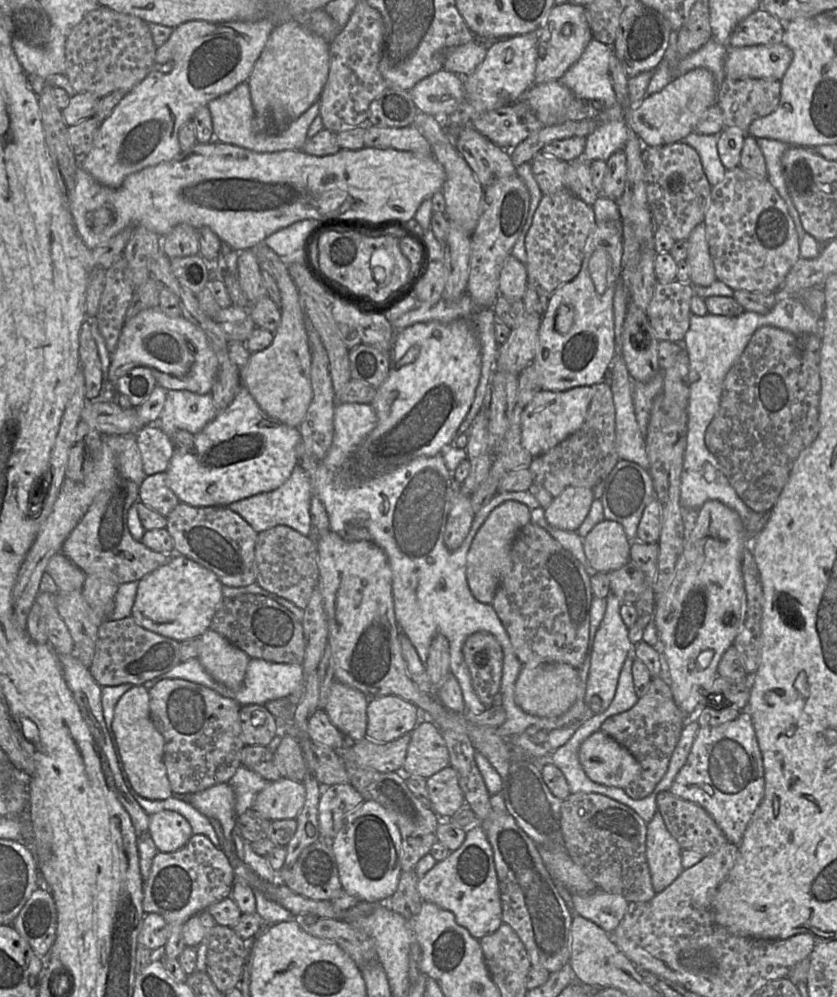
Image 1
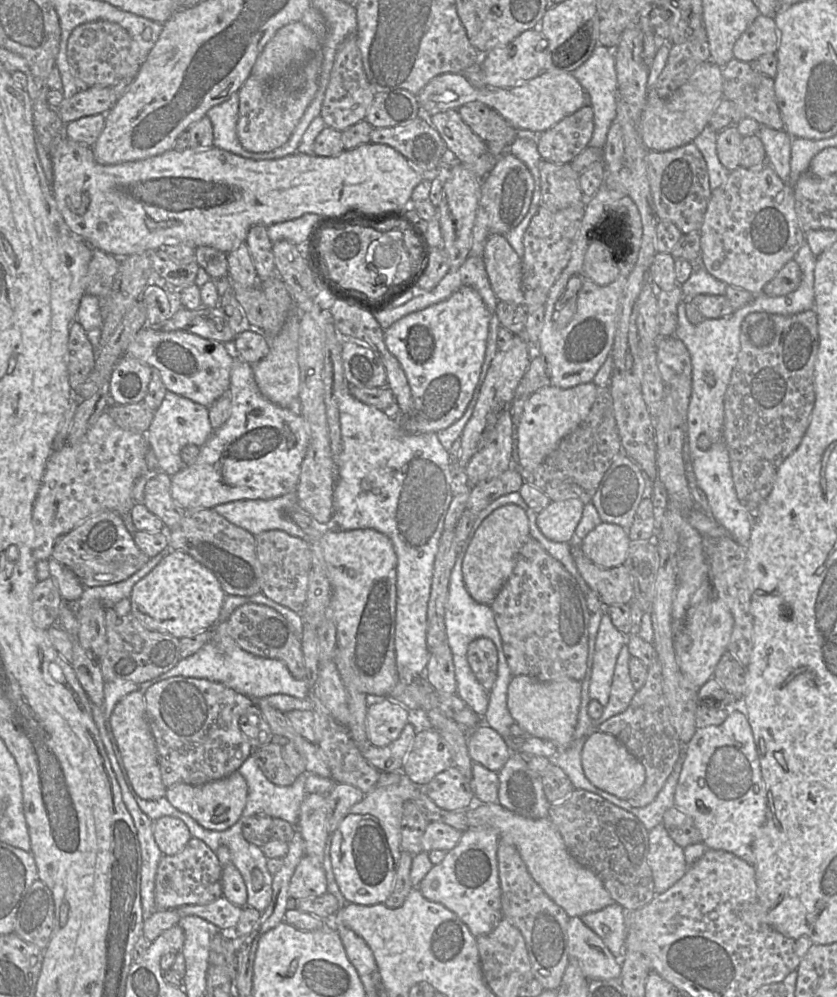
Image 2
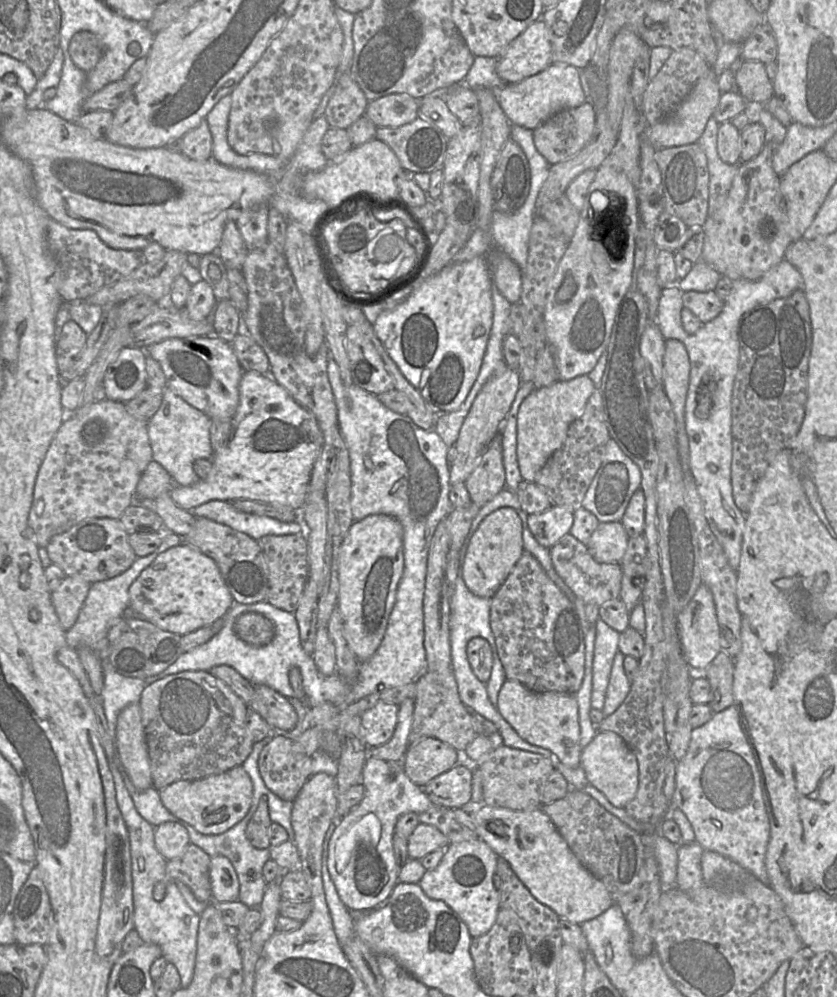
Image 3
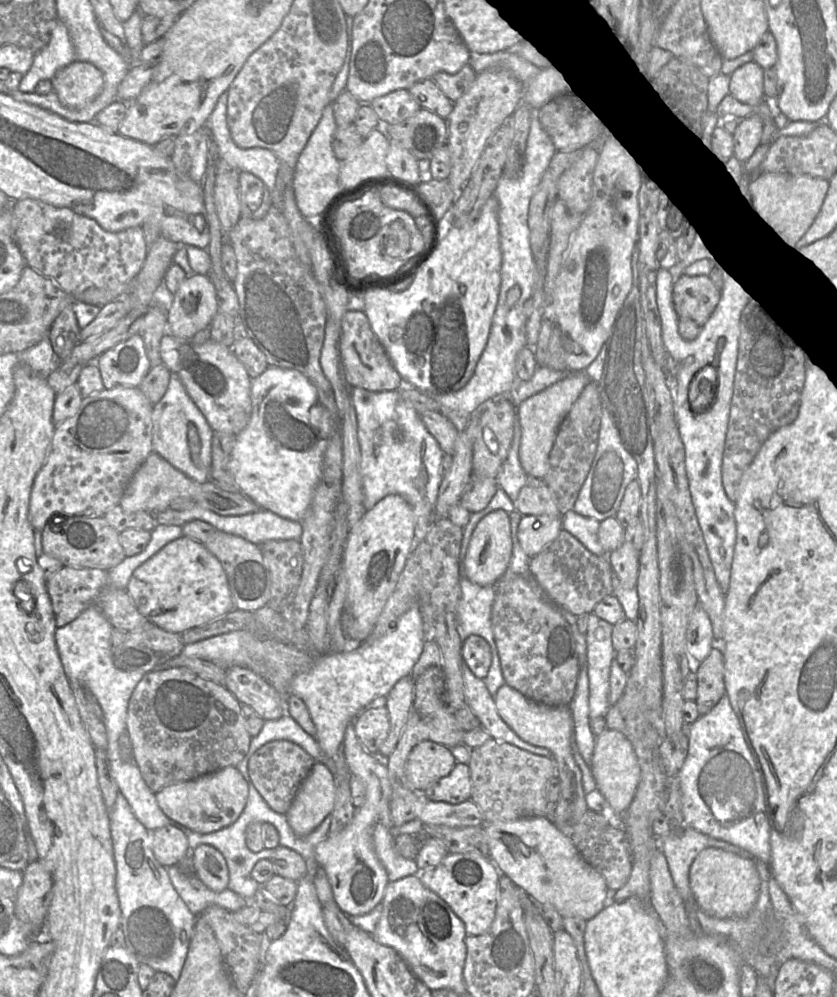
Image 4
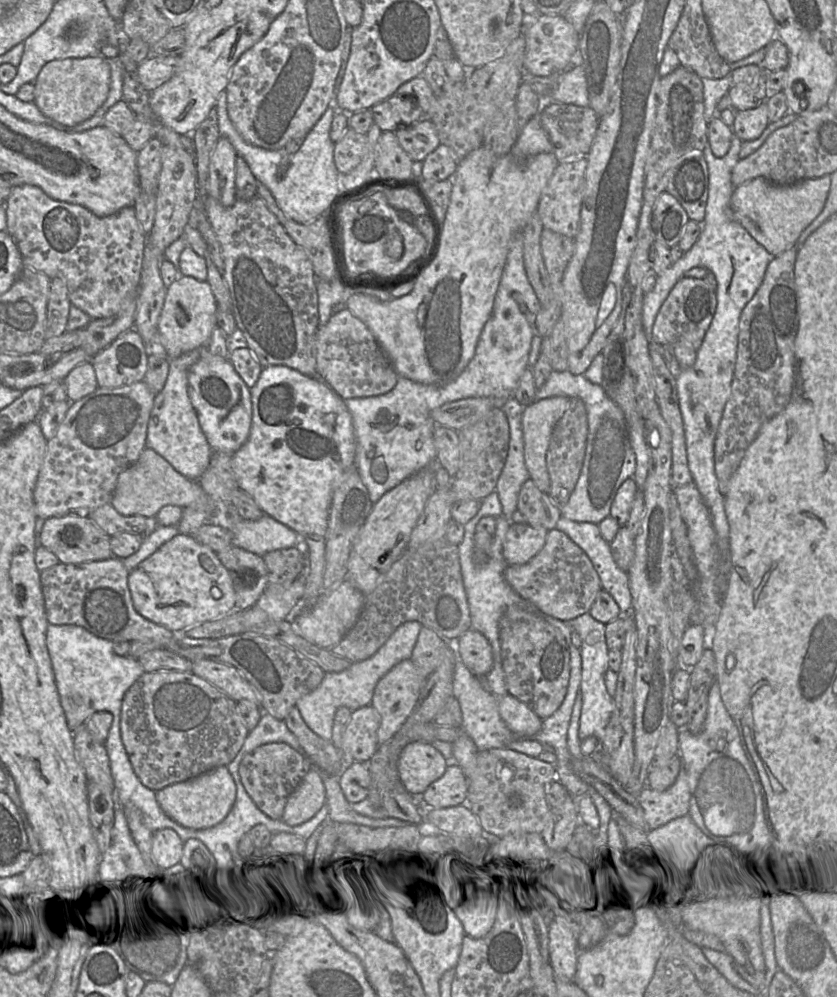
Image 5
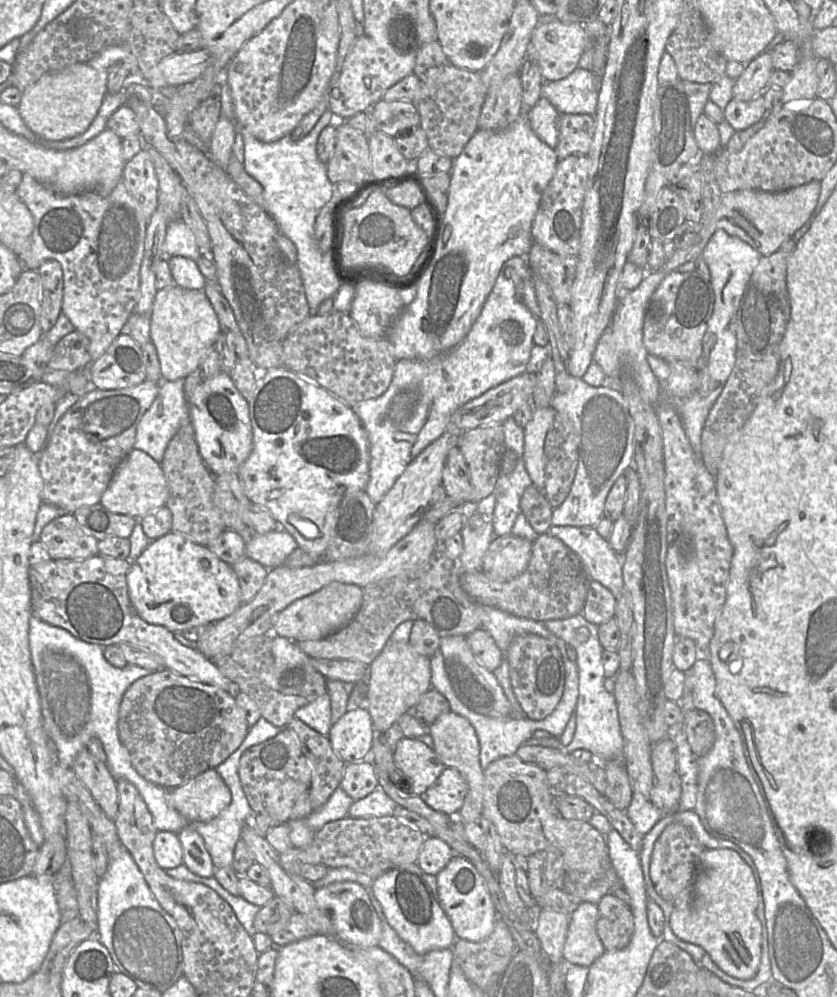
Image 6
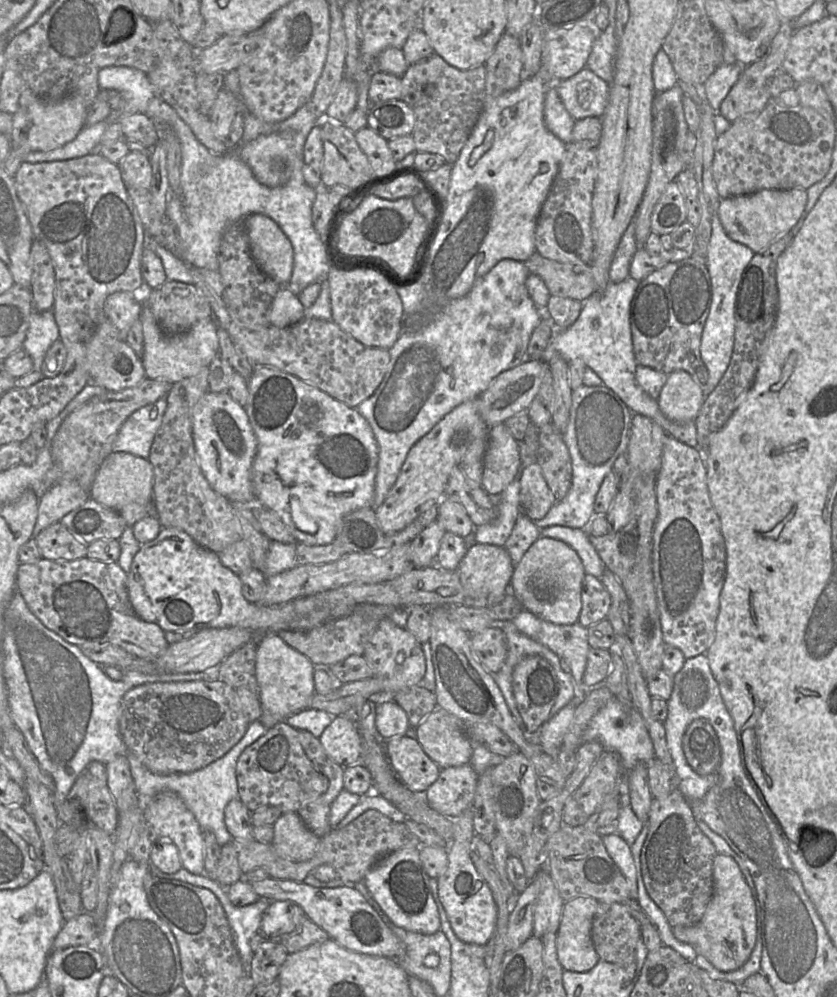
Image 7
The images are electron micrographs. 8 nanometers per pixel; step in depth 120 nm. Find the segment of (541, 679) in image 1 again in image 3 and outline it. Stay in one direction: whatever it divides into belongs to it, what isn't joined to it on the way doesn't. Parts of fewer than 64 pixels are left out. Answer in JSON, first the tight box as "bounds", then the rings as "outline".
{"bounds":[496,679,582,768],"outline":[[[506,679],[499,691],[496,708],[525,741],[552,751],[561,763],[570,768],[580,766],[582,747],[579,741],[580,726],[576,693],[534,692],[516,680]]]}

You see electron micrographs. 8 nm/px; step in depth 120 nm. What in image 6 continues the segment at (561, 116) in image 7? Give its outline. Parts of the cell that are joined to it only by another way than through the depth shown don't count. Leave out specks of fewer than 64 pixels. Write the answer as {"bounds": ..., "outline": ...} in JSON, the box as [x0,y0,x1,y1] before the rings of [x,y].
{"bounds":[529,96,560,150],"outline":[[[541,96],[535,106],[529,111],[529,121],[534,133],[548,146],[555,150],[558,141],[558,118],[560,113]]]}

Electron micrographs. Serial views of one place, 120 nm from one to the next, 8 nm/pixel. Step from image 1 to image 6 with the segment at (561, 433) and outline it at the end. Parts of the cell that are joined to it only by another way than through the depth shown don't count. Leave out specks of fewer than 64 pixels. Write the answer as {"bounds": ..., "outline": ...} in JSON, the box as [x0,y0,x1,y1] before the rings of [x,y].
{"bounds":[524,407,556,491],"outline":[[[551,407],[534,408],[531,420],[524,427],[524,462],[534,485],[543,491],[545,487],[544,443],[553,424],[556,411]]]}

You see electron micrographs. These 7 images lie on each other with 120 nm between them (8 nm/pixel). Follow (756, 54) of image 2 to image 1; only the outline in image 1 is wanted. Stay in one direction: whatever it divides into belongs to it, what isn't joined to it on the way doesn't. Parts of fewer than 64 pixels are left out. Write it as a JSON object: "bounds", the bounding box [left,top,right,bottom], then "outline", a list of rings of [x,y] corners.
{"bounds":[729,8,785,47],"outline":[[[760,8],[737,24],[729,47],[778,44],[783,41],[784,30],[785,22]]]}

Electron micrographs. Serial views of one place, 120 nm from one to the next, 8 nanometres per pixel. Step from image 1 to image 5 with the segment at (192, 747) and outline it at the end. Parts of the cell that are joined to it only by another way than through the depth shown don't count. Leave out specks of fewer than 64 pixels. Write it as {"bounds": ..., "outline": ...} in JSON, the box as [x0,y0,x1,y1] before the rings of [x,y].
{"bounds":[122,672,249,792],"outline":[[[144,672],[126,691],[122,701],[122,742],[141,783],[156,792],[169,785],[196,778],[216,767],[227,766],[237,756],[249,733],[238,711],[237,702],[192,672]]]}

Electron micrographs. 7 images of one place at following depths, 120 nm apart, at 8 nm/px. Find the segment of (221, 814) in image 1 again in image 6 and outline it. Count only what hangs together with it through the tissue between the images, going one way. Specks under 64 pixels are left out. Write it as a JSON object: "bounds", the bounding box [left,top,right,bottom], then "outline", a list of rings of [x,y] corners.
{"bounds":[168,768,231,823],"outline":[[[214,768],[170,790],[168,794],[169,804],[190,823],[215,818],[229,806],[231,799],[229,787]]]}

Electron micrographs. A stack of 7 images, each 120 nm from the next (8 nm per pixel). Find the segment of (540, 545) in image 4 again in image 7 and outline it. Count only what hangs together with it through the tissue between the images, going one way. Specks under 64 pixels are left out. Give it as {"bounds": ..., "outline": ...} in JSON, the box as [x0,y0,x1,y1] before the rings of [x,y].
{"bounds":[457,543,514,595],"outline":[[[474,543],[467,549],[457,572],[466,590],[500,595],[510,588],[514,569],[505,547]]]}

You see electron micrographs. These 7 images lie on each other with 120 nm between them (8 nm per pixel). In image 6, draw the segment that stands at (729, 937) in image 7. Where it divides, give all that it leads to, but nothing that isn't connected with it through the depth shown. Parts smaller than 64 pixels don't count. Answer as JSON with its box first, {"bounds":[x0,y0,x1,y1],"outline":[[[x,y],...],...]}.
{"bounds":[670,849,761,980],"outline":[[[705,849],[696,873],[691,900],[687,905],[675,906],[670,927],[682,941],[702,947],[712,961],[726,974],[742,980],[752,979],[761,959],[761,923],[757,916],[758,894],[752,869],[731,849]]]}

